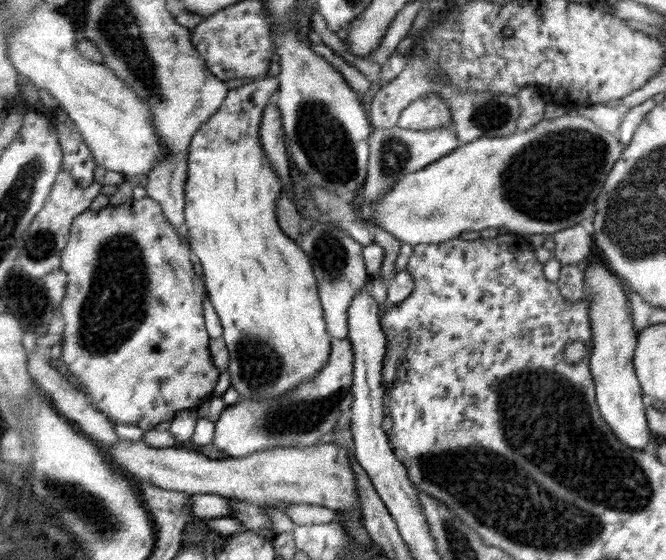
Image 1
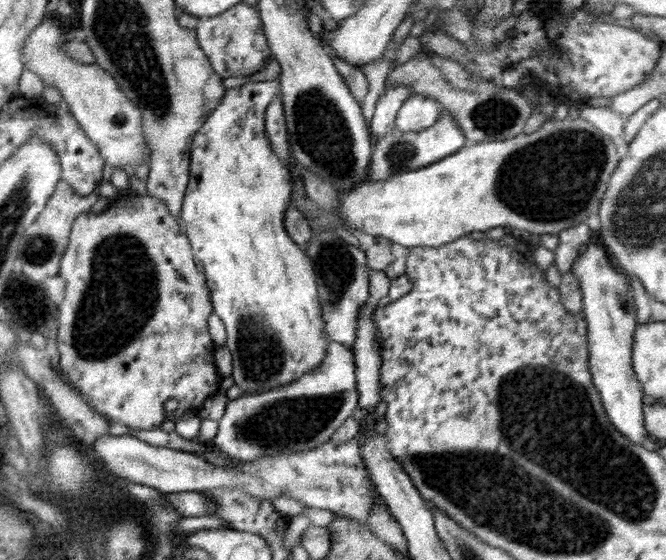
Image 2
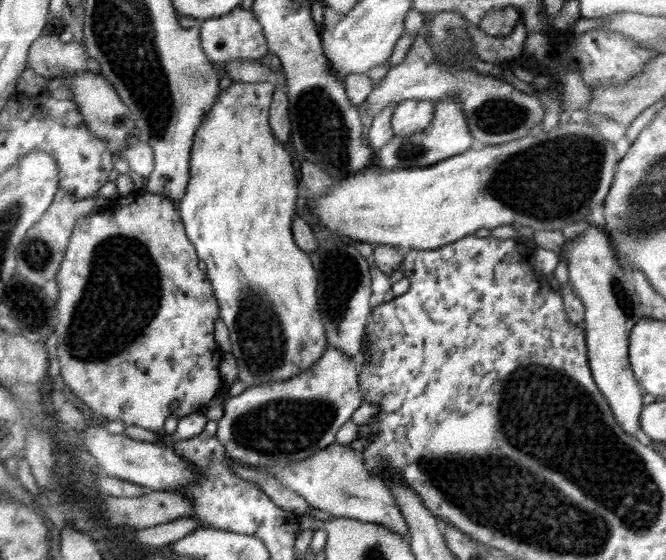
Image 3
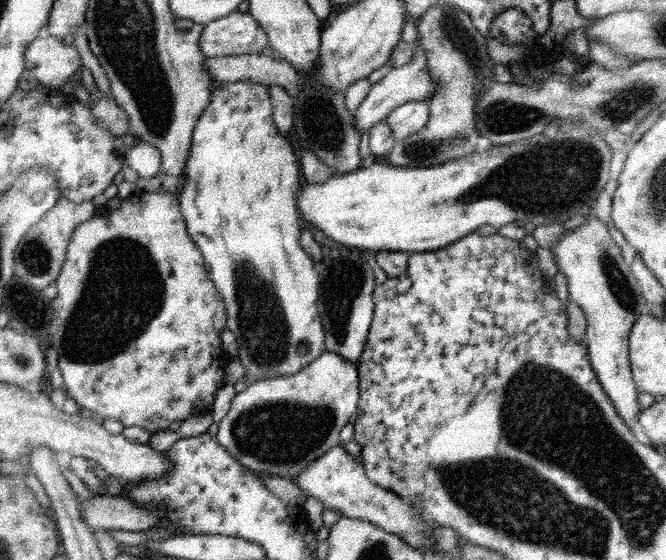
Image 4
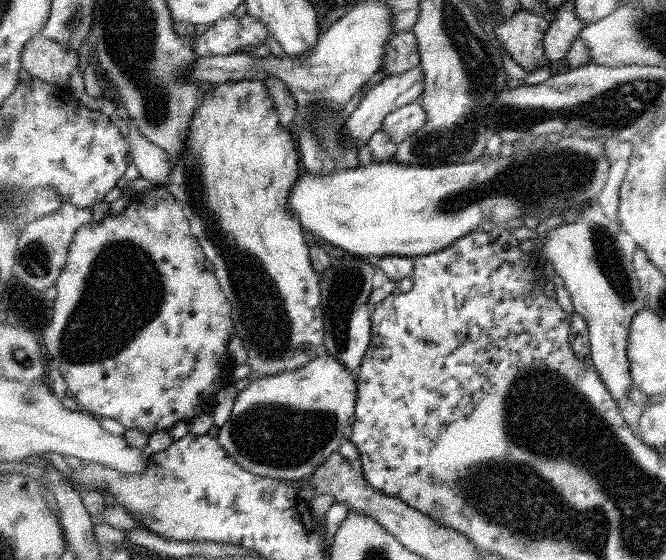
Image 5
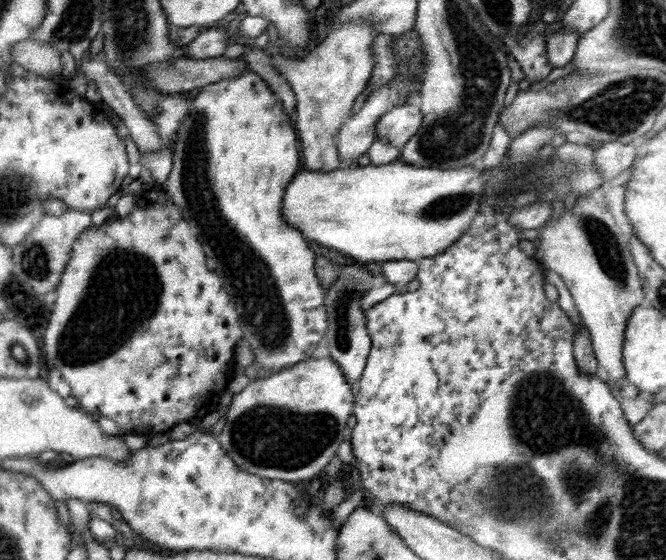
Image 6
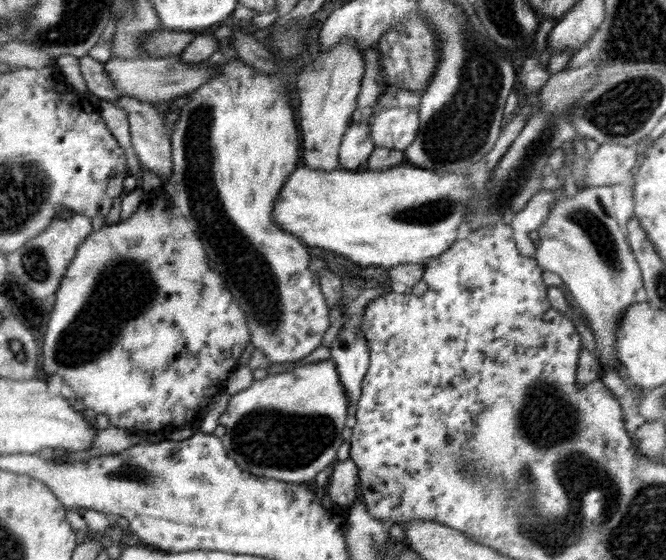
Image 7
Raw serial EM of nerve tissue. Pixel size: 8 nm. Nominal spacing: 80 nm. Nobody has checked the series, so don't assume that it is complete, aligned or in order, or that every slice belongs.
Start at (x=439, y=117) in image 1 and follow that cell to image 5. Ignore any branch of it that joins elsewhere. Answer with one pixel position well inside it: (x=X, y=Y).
(x=402, y=123)

